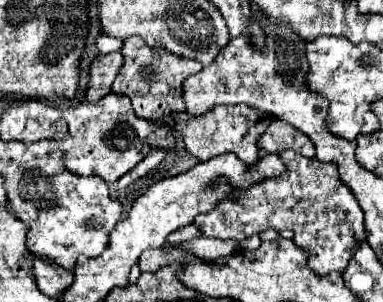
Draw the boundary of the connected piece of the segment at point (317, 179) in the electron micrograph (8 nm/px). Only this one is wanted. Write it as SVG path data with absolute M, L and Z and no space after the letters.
M286 150L280 154L286 174L266 178L248 190L240 190L234 198L222 200L212 212L200 214L194 224L204 236L220 240L244 240L252 234L262 234L266 228L292 230L297 246L310 252L310 268L316 274L330 274L332 270L344 270L354 256L356 248L366 242L364 214L354 198L352 190L338 178L338 166L332 162L320 162L316 158L304 158L298 152Z

